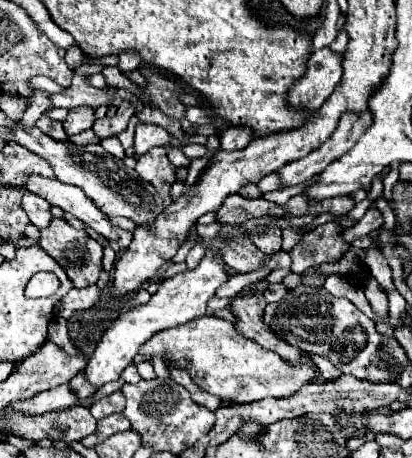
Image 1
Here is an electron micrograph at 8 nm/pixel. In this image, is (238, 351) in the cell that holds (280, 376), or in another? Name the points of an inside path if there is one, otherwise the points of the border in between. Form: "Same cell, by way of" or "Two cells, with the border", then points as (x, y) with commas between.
Same cell, by way of (247, 370)

